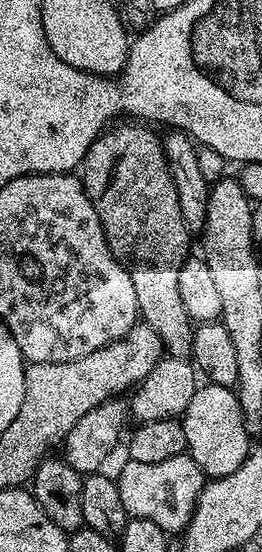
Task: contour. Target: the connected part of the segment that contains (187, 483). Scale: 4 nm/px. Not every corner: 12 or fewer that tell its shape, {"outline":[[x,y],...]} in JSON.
{"outline":[[188,453],[131,460],[115,481],[130,518],[181,532],[207,476]]}

